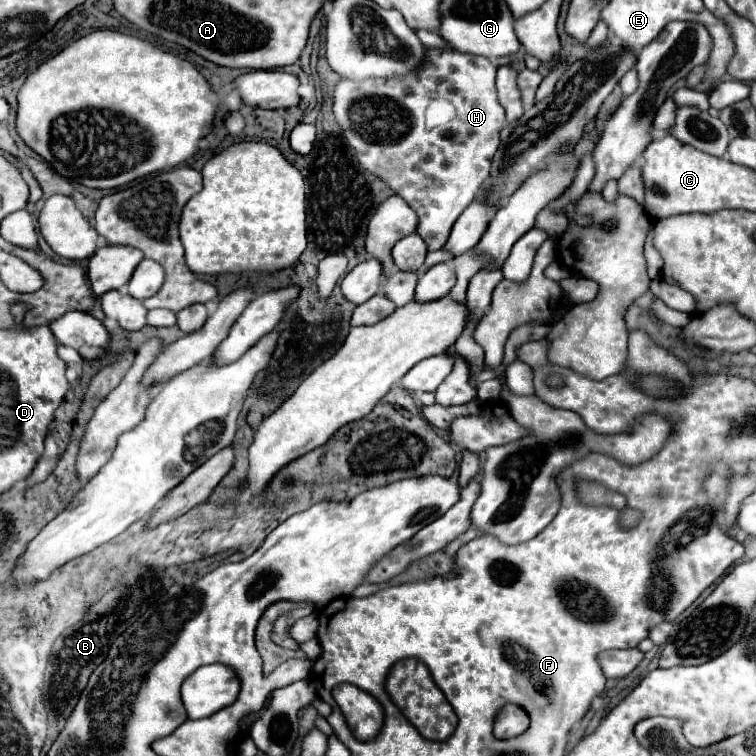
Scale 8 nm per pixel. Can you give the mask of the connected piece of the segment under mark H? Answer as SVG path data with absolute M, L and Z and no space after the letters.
M456 49L454 51L426 51L426 55L428 55L428 59L424 61L424 65L418 71L408 73L406 77L398 77L398 79L390 79L390 81L384 81L384 79L366 79L366 81L342 79L334 91L334 117L340 123L348 145L356 149L358 161L368 171L372 171L376 177L386 181L392 187L392 191L396 195L400 195L416 211L416 215L418 215L416 233L426 241L428 251L438 251L444 247L444 241L448 241L448 233L452 231L452 225L458 219L458 215L472 203L472 199L478 195L484 181L488 179L492 157L500 145L500 129L504 127L504 109L496 99L496 71L498 71L498 67L494 61L490 61L486 57L474 57L468 53L460 53Z

